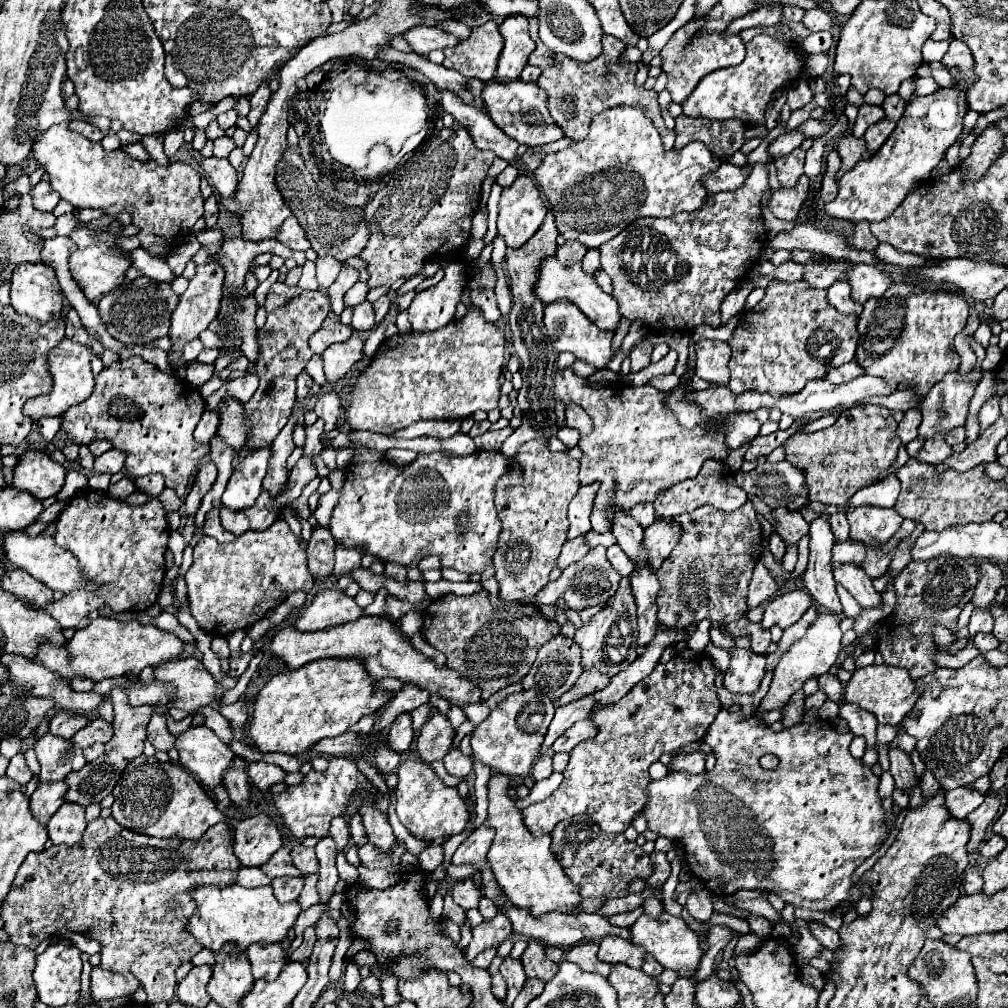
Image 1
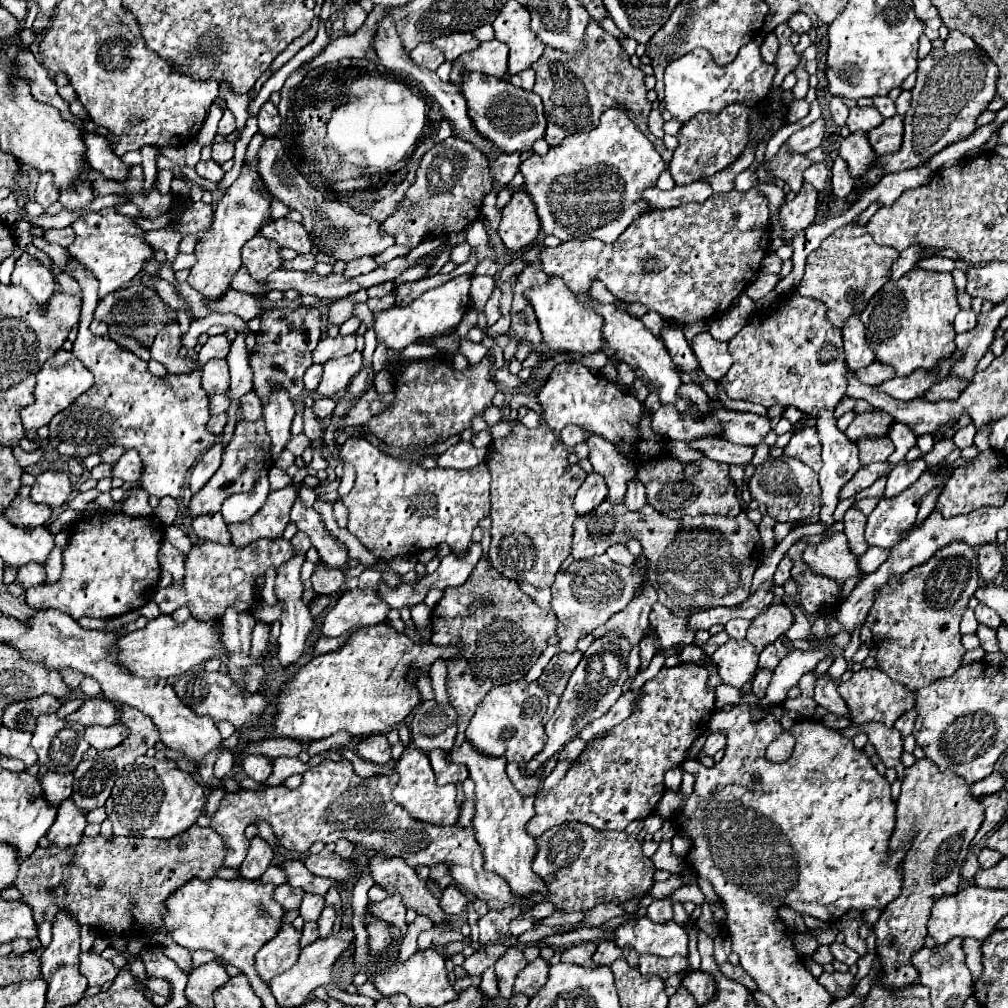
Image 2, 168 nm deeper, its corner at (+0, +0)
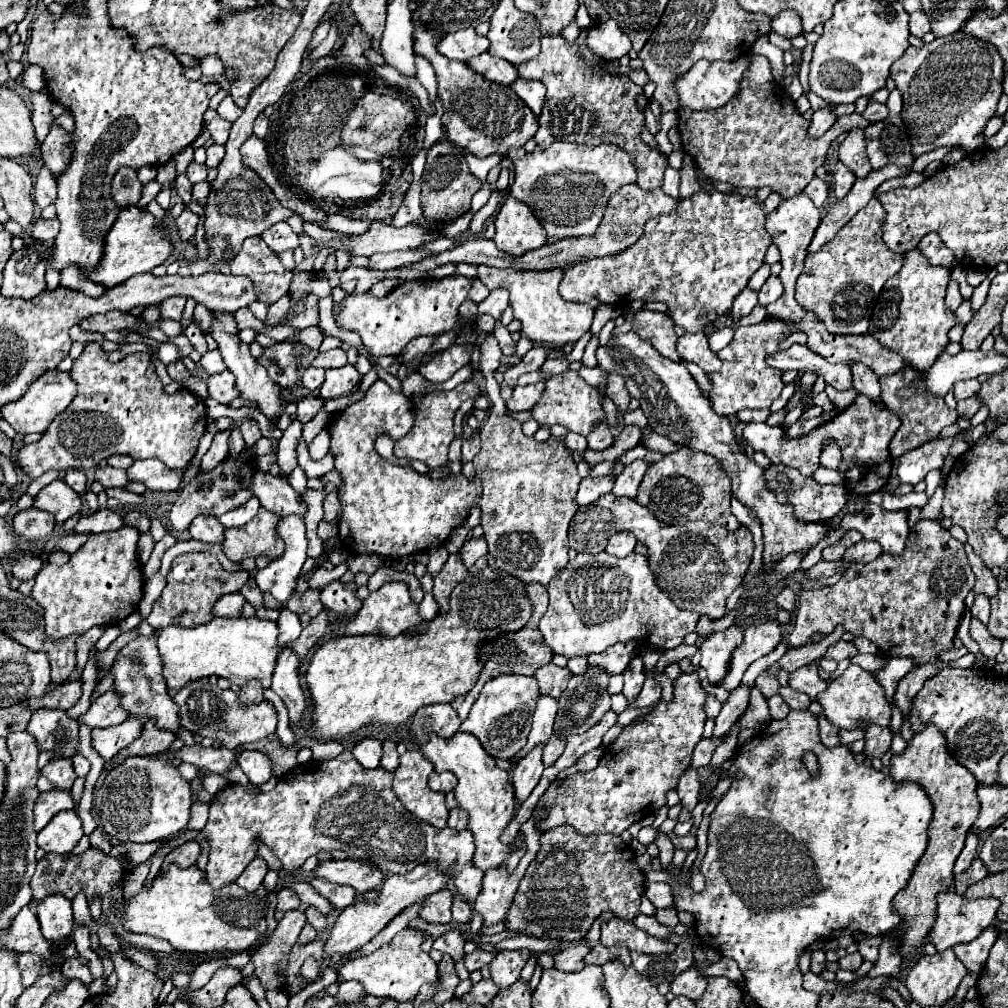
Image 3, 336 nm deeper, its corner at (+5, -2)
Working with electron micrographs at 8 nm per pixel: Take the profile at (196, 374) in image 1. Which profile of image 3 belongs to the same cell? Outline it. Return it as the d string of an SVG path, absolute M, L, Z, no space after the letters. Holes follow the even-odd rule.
M226 369L222 373L214 373L208 377L208 397L216 399L218 403L230 403L236 399L236 389L234 389L234 375Z

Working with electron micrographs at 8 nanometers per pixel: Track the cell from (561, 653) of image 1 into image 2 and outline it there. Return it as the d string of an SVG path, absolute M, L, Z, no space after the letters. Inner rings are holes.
M561 651L561 653L553 655L553 659L543 669L543 675L537 679L541 689L545 689L545 693L561 695L565 691L567 681L569 681L569 673L573 673L573 669L579 665L581 657L583 655L579 651L575 651L575 653Z

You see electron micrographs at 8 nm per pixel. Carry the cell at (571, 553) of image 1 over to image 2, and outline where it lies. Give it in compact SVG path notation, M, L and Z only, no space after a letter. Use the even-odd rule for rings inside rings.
M603 501L593 513L575 519L573 559L591 559L605 553L615 543L637 539L647 557L647 579L659 595L659 603L671 609L677 617L689 617L711 607L735 607L749 597L751 579L763 561L763 541L757 525L745 513L737 517L697 515L669 519L657 513L651 505L639 511L629 511L625 505L609 505Z

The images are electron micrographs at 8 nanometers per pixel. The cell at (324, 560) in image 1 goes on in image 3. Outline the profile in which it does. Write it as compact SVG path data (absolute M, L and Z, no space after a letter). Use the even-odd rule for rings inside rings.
M342 581L328 583L320 591L320 601L326 609L342 615L352 615L352 611L358 611L362 603L356 597L356 583L342 583Z

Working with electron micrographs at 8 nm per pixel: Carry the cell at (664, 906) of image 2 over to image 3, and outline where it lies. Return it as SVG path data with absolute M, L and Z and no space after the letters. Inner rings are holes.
M666 907L666 909L656 909L656 921L660 925L668 925L668 927L674 927L678 925L678 915L676 915L676 907Z

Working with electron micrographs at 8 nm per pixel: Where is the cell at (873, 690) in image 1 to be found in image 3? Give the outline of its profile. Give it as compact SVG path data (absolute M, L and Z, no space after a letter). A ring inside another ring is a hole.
M850 665L840 677L830 681L828 689L818 695L818 703L824 707L826 719L830 723L834 723L836 727L844 727L844 729L856 729L860 725L864 725L864 729L868 729L870 723L888 727L890 717L892 717L892 705L886 699L884 687L876 681L876 677L872 673L864 671L858 665Z

